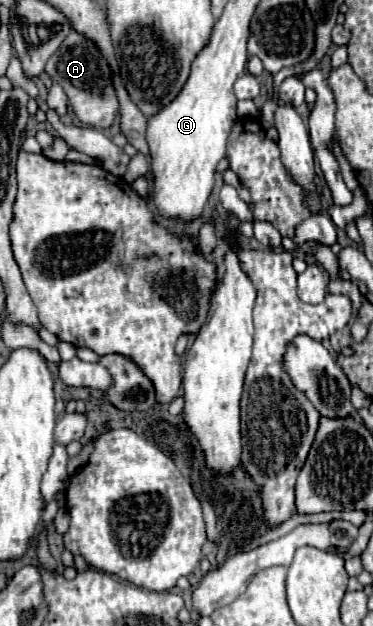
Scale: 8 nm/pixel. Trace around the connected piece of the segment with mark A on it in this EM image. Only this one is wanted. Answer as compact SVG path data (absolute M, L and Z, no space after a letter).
M72 29L60 45L60 49L48 59L46 73L54 83L58 83L66 91L70 105L82 123L88 123L98 129L112 125L114 115L118 111L118 99L110 81L108 61L104 59L94 41L86 39L82 33Z

